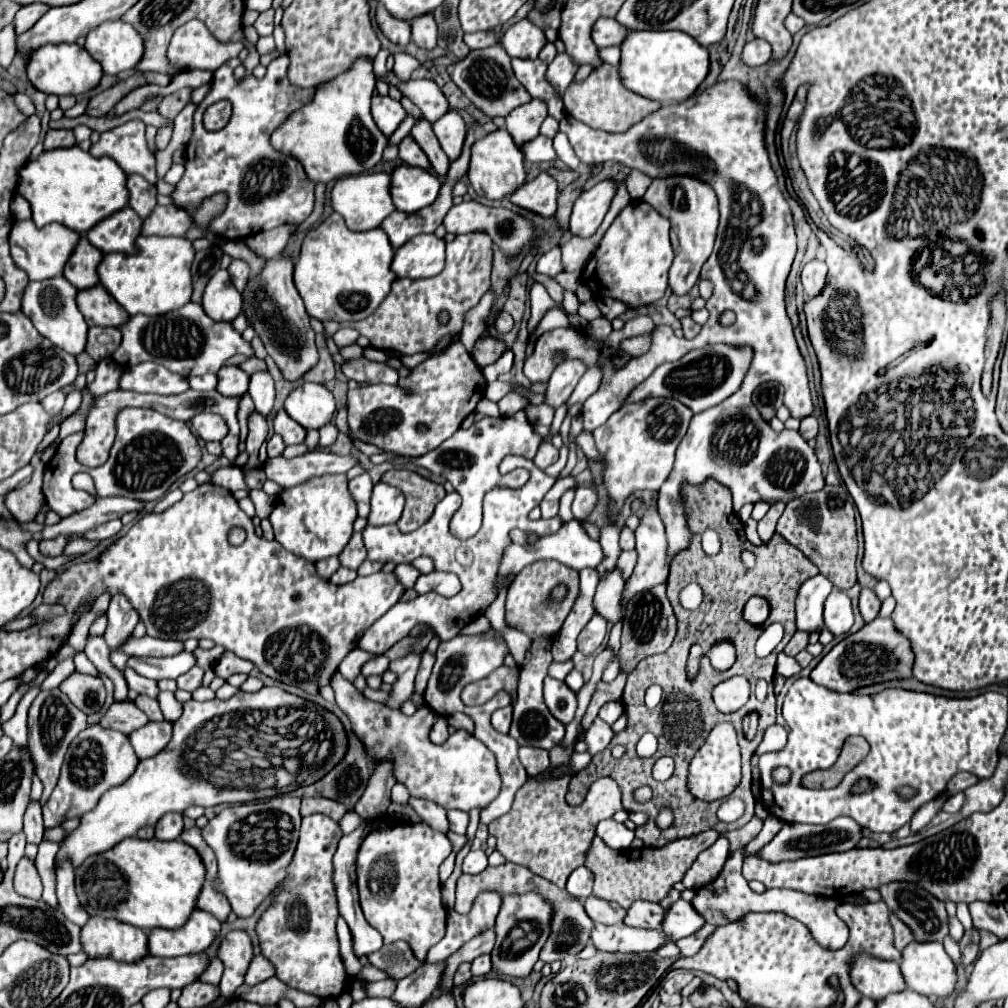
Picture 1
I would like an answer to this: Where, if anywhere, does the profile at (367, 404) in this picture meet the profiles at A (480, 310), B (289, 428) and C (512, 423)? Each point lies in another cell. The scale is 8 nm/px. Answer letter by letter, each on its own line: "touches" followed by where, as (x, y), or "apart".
A: touches (464, 346)
B: apart
C: touches (439, 445)

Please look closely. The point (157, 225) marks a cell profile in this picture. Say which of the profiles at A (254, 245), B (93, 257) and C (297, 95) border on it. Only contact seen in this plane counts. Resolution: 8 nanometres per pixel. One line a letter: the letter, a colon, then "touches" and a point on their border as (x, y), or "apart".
A: apart
B: apart
C: touches (184, 210)

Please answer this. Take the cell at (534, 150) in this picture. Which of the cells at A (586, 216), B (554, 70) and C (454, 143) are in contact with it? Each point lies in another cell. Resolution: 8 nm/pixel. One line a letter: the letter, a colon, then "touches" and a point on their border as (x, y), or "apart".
A: apart
B: apart
C: apart

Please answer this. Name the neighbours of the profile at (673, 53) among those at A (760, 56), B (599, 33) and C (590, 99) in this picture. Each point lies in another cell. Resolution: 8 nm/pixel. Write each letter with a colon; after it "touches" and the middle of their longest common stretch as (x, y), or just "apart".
A: apart
B: touches (624, 38)
C: touches (634, 92)

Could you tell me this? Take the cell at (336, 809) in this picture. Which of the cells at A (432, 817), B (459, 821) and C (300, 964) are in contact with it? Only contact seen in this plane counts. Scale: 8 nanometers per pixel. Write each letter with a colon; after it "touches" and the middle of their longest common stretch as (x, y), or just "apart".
A: apart
B: apart
C: touches (322, 814)

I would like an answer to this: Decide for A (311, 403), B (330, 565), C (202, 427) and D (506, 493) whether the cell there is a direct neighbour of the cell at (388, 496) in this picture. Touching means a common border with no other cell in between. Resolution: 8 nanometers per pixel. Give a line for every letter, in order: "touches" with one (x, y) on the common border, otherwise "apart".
A: apart
B: apart
C: apart
D: touches (381, 524)

